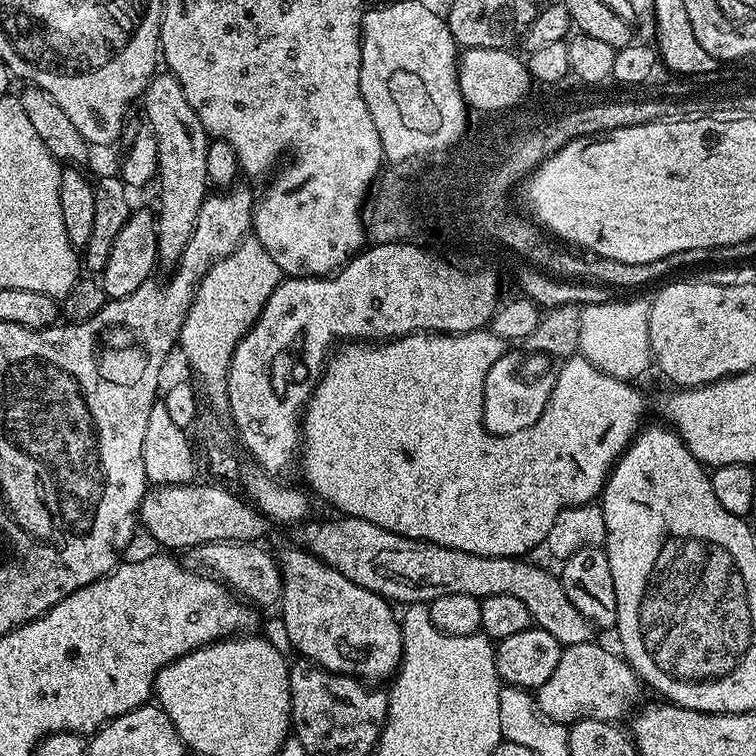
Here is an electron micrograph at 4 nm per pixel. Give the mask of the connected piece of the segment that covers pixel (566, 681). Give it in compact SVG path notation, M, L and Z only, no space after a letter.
M587 640L567 645L561 651L554 674L550 674L550 678L535 689L536 705L542 714L546 714L546 718L565 726L571 726L577 720L620 722L624 715L627 717L641 703L642 681L636 671L615 651L612 653L596 643Z

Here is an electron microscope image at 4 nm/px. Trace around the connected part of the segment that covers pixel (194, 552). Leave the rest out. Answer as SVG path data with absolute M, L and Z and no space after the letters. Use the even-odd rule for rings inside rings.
M214 542L191 549L191 563L203 570L214 580L228 585L237 596L257 609L279 605L284 594L284 583L277 557L263 548L263 543L253 542Z

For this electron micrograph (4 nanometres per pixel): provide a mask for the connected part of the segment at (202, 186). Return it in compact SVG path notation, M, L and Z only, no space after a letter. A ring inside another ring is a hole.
M167 70L157 71L149 80L142 97L143 104L144 112L148 115L147 127L154 130L154 138L158 142L160 208L156 218L156 258L163 267L165 264L165 269L171 270L182 258L186 242L190 242L190 234L194 234L198 210L202 210L202 202L210 195L206 174L206 150L210 137L198 114L194 114L194 106L186 102L182 82L178 82L178 78Z

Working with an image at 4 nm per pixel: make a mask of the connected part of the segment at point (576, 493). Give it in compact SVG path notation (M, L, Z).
M490 330L479 332L409 332L406 336L383 342L348 342L331 353L312 397L302 413L302 460L304 456L304 480L325 500L337 508L337 513L362 518L382 526L394 534L402 534L415 540L429 540L438 546L462 550L479 556L514 556L524 558L531 548L545 543L554 518L566 507L591 504L603 493L608 483L608 473L619 460L625 448L641 431L640 419L644 416L644 396L635 383L619 380L598 370L582 355L567 357L558 368L556 385L538 418L526 430L509 436L495 436L484 429L484 383L490 366L506 351L505 341Z

